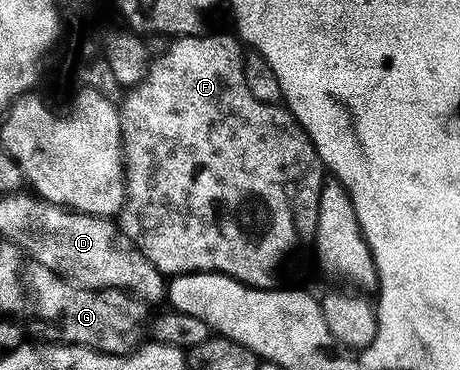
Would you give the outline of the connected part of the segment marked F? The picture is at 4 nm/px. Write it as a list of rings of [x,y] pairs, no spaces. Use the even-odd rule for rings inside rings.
[[[203,33],[203,34],[201,34],[201,35],[180,35],[180,36],[177,36],[177,38],[175,38],[175,39],[174,39],[174,40],[173,40],[173,42],[171,42],[171,43],[174,43],[174,44],[172,44],[172,45],[171,45],[171,47],[170,47],[170,48],[168,48],[168,49],[167,49],[167,51],[166,51],[166,52],[164,52],[164,53],[163,53],[163,55],[162,55],[162,56],[160,56],[160,57],[159,57],[159,59],[158,59],[158,56],[157,56],[157,58],[155,58],[155,59],[154,59],[154,60],[153,60],[153,62],[151,62],[151,65],[150,65],[150,70],[149,70],[149,71],[148,71],[148,72],[147,72],[147,75],[146,75],[146,76],[145,76],[145,78],[144,78],[144,79],[143,79],[143,80],[142,80],[142,82],[141,82],[141,83],[139,83],[139,84],[138,84],[138,86],[136,86],[136,87],[134,87],[134,88],[131,88],[131,89],[130,89],[130,90],[127,90],[127,91],[126,91],[126,92],[125,92],[125,95],[126,95],[126,100],[124,100],[124,101],[123,101],[123,100],[121,100],[121,103],[120,103],[120,110],[121,110],[121,112],[122,112],[122,117],[123,117],[123,120],[124,120],[124,135],[125,135],[125,138],[126,138],[126,140],[125,140],[125,160],[126,160],[126,197],[127,197],[127,203],[126,203],[126,205],[125,205],[125,207],[124,207],[124,208],[123,208],[123,211],[122,211],[122,214],[121,214],[121,217],[120,217],[120,228],[121,228],[121,230],[122,230],[122,232],[124,232],[124,233],[125,233],[125,234],[126,234],[126,235],[127,235],[127,236],[128,236],[128,237],[129,237],[129,238],[130,238],[130,239],[131,239],[131,241],[133,241],[133,242],[134,242],[134,243],[135,243],[135,245],[136,245],[136,246],[137,246],[137,247],[138,247],[138,249],[139,249],[139,251],[140,251],[140,253],[142,253],[142,254],[143,254],[143,255],[144,255],[144,257],[146,257],[146,258],[147,258],[147,259],[148,259],[148,261],[150,261],[150,262],[151,262],[151,263],[152,263],[152,265],[154,265],[154,266],[156,266],[156,267],[158,267],[158,270],[159,270],[159,271],[161,271],[161,272],[162,272],[162,273],[163,273],[163,275],[164,275],[164,276],[166,276],[166,277],[173,277],[173,276],[175,276],[175,275],[193,275],[193,274],[194,274],[194,272],[195,272],[195,271],[217,271],[217,272],[219,272],[219,273],[224,273],[224,274],[226,274],[226,275],[227,275],[227,276],[228,276],[228,277],[232,277],[232,278],[233,278],[233,279],[239,279],[239,281],[241,281],[241,282],[242,282],[242,283],[246,283],[246,284],[247,284],[247,285],[248,285],[248,286],[250,286],[250,287],[265,287],[265,288],[267,288],[267,289],[286,289],[286,288],[289,288],[289,287],[290,287],[290,286],[291,286],[291,285],[290,285],[290,284],[289,284],[289,283],[294,283],[294,282],[296,282],[296,281],[297,281],[297,279],[298,279],[298,278],[300,278],[300,277],[301,277],[301,275],[302,275],[302,274],[304,274],[304,273],[305,273],[305,271],[306,271],[306,262],[308,262],[308,261],[309,261],[309,259],[312,259],[312,244],[313,244],[313,243],[314,243],[314,234],[315,234],[315,233],[316,233],[316,225],[317,225],[317,224],[318,224],[318,206],[319,206],[319,205],[320,205],[320,197],[321,197],[321,193],[322,193],[322,185],[323,185],[323,182],[324,182],[324,164],[323,164],[323,162],[322,162],[322,158],[321,158],[321,157],[320,157],[320,156],[319,156],[319,155],[318,155],[318,153],[317,153],[317,151],[316,151],[316,149],[315,149],[315,148],[314,148],[314,145],[313,145],[313,143],[312,143],[312,141],[311,141],[311,140],[310,140],[310,137],[309,137],[309,135],[307,135],[307,133],[306,133],[306,131],[305,131],[305,130],[304,130],[304,129],[303,129],[303,127],[302,127],[302,126],[301,126],[301,124],[299,124],[299,123],[298,123],[298,118],[297,118],[297,116],[295,116],[295,115],[294,115],[294,114],[293,114],[293,112],[291,112],[291,111],[290,111],[290,108],[289,108],[289,107],[287,107],[287,106],[285,106],[285,105],[279,105],[279,107],[277,107],[277,105],[276,105],[276,104],[274,104],[274,103],[265,103],[265,101],[264,101],[264,100],[262,100],[262,99],[257,99],[257,97],[256,97],[256,96],[254,96],[254,91],[253,91],[253,89],[252,89],[252,88],[250,88],[250,83],[249,83],[249,81],[248,81],[248,80],[246,80],[246,55],[245,55],[245,53],[244,53],[244,52],[242,52],[242,50],[244,50],[244,47],[243,47],[243,44],[242,44],[242,43],[241,43],[241,42],[239,42],[239,40],[238,40],[238,39],[237,39],[237,38],[235,38],[235,36],[234,36],[234,35],[233,35],[233,34],[231,34],[231,35],[232,35],[232,36],[230,36],[230,35],[210,35],[210,34],[211,34],[211,33]],[[270,183],[288,183],[288,185],[286,185],[286,189],[288,189],[288,193],[286,193],[286,197],[282,197],[282,203],[284,203],[284,207],[286,207],[286,211],[290,211],[290,217],[288,217],[288,219],[286,219],[286,221],[276,221],[276,217],[274,217],[274,215],[276,215],[276,213],[274,213],[274,207],[272,207],[272,203],[270,203],[270,199],[268,199],[268,197],[264,197],[264,195],[262,195],[262,193],[260,193],[260,191],[264,191],[264,189],[266,189],[266,187],[268,187],[268,185],[270,185]],[[302,183],[308,183],[308,185],[310,185],[310,187],[304,187],[304,189],[308,189],[308,193],[310,193],[310,197],[308,197],[308,199],[306,199],[306,197],[304,197],[304,199],[302,199]],[[304,211],[306,211],[306,215],[308,215],[308,217],[312,217],[312,223],[306,223],[306,225],[312,225],[312,227],[304,227],[304,225],[302,225],[302,219],[304,219],[304,217],[306,217],[306,215],[302,215],[302,213],[304,213]]]

